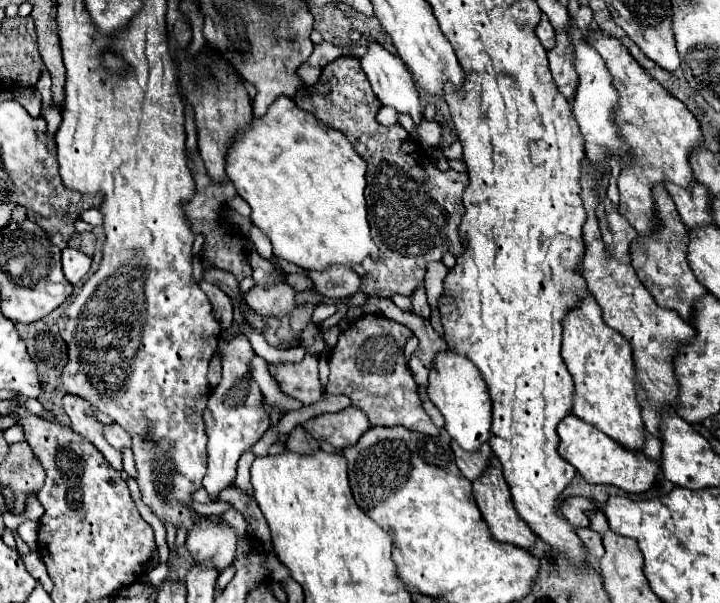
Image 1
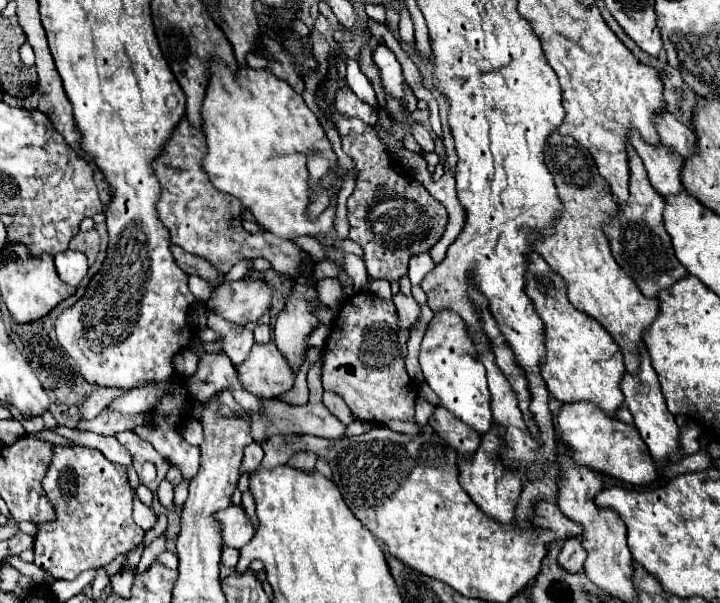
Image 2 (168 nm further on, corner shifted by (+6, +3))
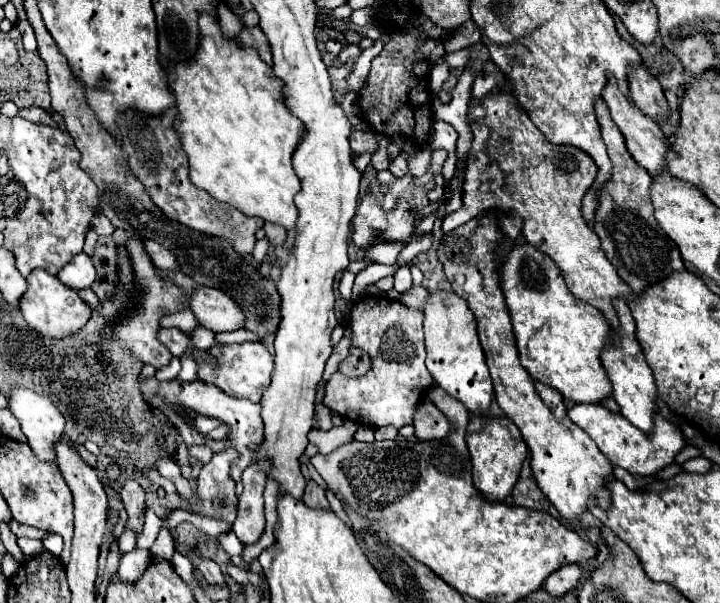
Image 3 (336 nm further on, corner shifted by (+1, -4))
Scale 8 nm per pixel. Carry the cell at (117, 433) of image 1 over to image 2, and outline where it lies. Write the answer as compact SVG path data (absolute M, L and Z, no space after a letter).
M121 432L121 434L117 434L117 440L133 454L133 468L137 470L139 478L141 478L141 468L143 468L143 464L151 462L151 464L155 466L157 476L155 476L153 482L147 484L151 490L155 490L157 484L161 482L161 466L169 466L167 458L163 458L159 452L155 452L155 448L153 448L147 440L135 436L135 432Z

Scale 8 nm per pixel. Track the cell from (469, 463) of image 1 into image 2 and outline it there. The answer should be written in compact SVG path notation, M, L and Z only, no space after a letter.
M437 406L433 410L429 426L445 442L449 442L449 446L453 446L459 452L459 456L471 456L481 442L477 432L471 432L471 428L467 428L467 424L455 420L455 416L451 416L451 412L447 412L447 408L443 408L443 406Z

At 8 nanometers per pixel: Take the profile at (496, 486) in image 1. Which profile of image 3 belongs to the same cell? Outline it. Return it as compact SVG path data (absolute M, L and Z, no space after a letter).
M508 417L492 419L470 419L466 427L466 445L472 461L474 487L486 501L504 503L512 495L512 489L520 477L522 461L528 455L528 445L522 439L520 429Z

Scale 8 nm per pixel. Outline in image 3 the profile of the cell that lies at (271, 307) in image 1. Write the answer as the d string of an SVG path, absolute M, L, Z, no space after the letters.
M200 287L190 301L190 309L202 327L216 333L238 331L244 327L246 315L242 307L224 291Z

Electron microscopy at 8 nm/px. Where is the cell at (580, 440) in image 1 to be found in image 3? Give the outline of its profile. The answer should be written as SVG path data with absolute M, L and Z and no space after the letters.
M588 403L574 405L568 411L568 417L572 419L572 423L576 423L588 433L588 437L598 445L598 449L610 459L614 467L622 467L636 477L648 477L648 475L662 471L664 467L674 463L674 457L686 445L680 429L674 427L670 421L666 421L662 415L656 415L654 437L644 435L630 421L626 421L620 413L612 413L602 405L588 405Z

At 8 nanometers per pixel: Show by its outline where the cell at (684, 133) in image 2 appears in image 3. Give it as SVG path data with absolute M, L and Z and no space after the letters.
M644 65L632 69L630 95L634 99L634 105L652 121L670 121L670 107L664 97L662 85L648 73Z

